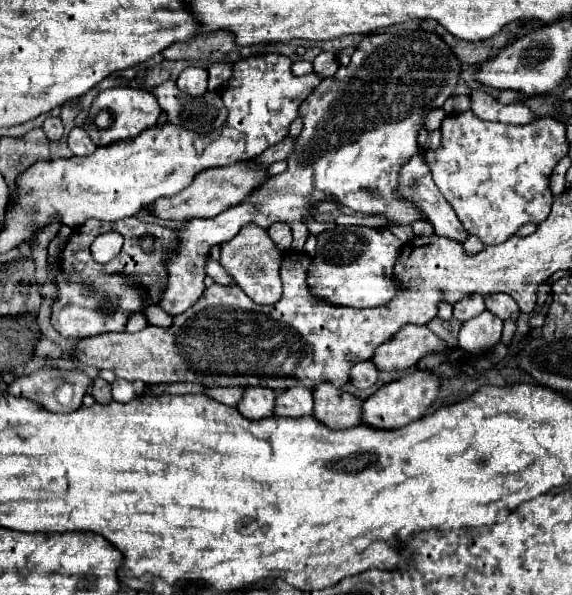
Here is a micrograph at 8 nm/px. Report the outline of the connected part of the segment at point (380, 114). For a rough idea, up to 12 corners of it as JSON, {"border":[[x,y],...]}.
{"border":[[426,31],[364,37],[300,105],[288,169],[168,253],[161,308],[190,309],[210,249],[322,201],[410,225],[398,195],[460,61]]}

